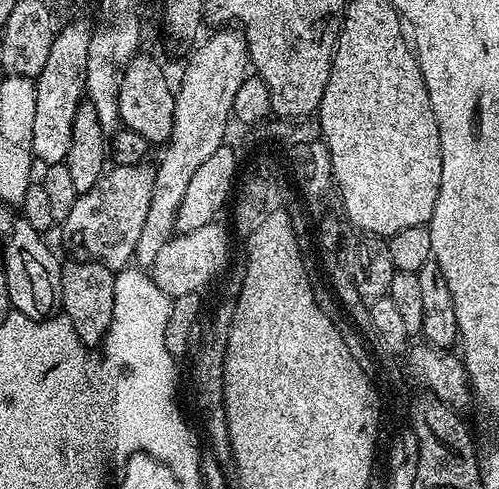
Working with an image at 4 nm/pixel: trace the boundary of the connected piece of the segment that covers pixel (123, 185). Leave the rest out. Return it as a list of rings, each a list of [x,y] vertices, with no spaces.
[[[144,163],[110,167],[91,190],[78,195],[71,214],[63,222],[66,238],[82,252],[80,255],[105,265],[114,274],[130,267],[136,257],[139,233],[151,206],[154,169],[145,167]]]

